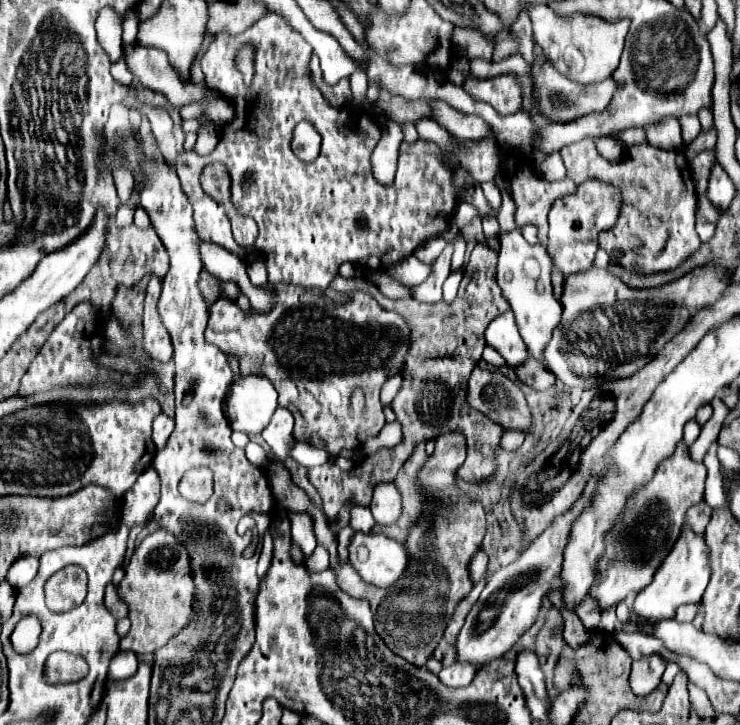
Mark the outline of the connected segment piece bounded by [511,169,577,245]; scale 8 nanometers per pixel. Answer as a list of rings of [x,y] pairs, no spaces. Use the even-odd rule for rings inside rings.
[[[529,169],[521,173],[521,179],[511,179],[513,199],[517,203],[515,221],[519,227],[535,225],[539,229],[539,243],[547,243],[547,213],[559,197],[575,193],[573,181],[539,181]]]

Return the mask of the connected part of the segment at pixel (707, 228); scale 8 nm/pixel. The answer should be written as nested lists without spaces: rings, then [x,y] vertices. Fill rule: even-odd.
[[[697,219],[697,233],[699,233],[701,241],[703,241],[703,243],[707,243],[707,241],[713,237],[713,233],[715,233],[715,225],[713,225],[713,223],[705,223],[705,221]]]

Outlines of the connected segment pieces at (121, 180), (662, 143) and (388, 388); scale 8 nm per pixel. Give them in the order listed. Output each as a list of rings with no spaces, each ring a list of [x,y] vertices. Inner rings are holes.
[[[117,165],[115,169],[115,187],[117,187],[117,193],[119,193],[119,199],[121,203],[127,203],[131,199],[131,193],[133,193],[133,179],[129,175],[129,171],[121,165]]]
[[[667,119],[667,121],[659,121],[659,125],[645,125],[645,139],[649,145],[655,145],[659,149],[679,149],[683,145],[681,139],[681,127],[677,123],[677,119]]]
[[[399,372],[397,375],[394,375],[393,377],[389,377],[389,379],[385,381],[380,394],[380,401],[383,407],[386,407],[391,403],[401,388],[402,383],[403,376],[401,375],[401,372]]]

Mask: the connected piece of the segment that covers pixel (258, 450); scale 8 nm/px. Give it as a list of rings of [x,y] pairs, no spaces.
[[[249,443],[245,447],[245,457],[255,465],[263,465],[265,463],[265,449],[261,445],[257,445],[257,443]]]

